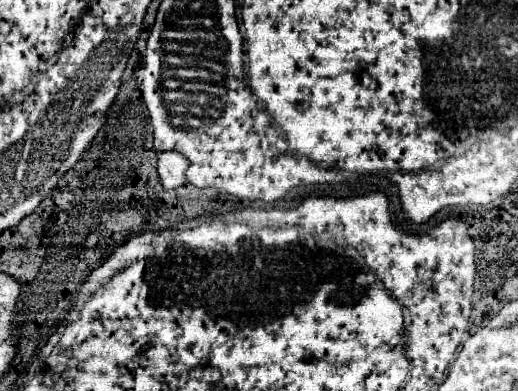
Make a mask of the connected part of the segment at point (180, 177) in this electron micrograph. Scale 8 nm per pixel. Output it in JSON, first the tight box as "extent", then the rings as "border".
{"extent":[158,151,188,189],"border":[[[176,151],[158,153],[158,175],[164,189],[182,187],[186,183],[186,177],[184,177],[186,169],[188,169],[188,161],[180,153]]]}

